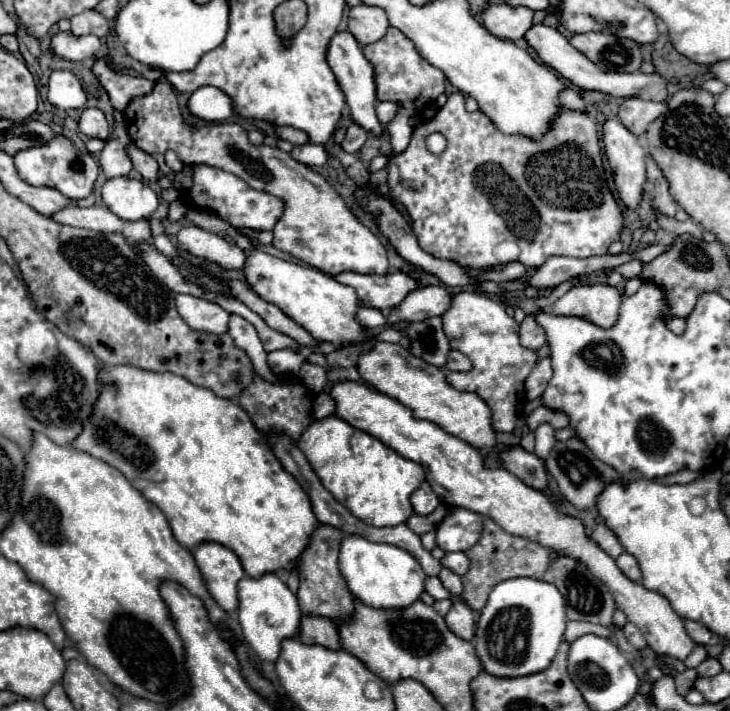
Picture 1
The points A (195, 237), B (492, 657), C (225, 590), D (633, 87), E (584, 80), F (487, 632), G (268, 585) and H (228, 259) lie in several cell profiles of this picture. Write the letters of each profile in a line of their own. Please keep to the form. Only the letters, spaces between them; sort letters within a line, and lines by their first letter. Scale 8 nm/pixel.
A H
B F
C
D E
G

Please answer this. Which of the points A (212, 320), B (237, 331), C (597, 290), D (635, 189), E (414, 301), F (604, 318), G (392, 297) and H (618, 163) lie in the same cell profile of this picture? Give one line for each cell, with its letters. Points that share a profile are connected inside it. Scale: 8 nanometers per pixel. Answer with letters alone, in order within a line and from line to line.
A
B
C F
D H
E
G

